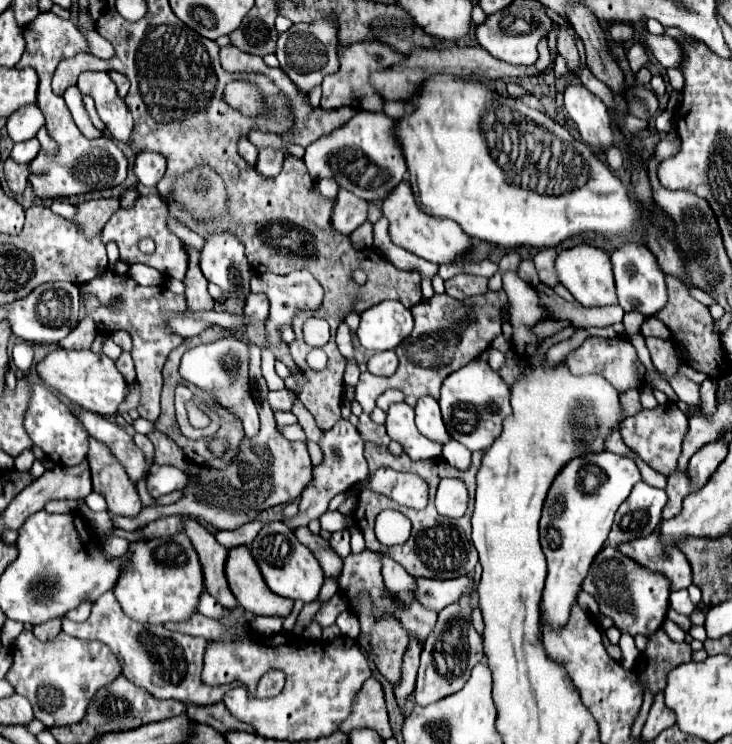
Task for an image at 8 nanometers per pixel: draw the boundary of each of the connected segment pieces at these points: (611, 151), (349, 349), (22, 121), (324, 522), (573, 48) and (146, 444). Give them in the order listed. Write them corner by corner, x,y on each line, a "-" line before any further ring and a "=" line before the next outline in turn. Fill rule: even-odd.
612,146
605,152
607,164
613,170
617,171
623,164
623,152
615,146
=
343,322
343,324
339,326
339,330
337,330
337,346
339,346
341,354
343,354
347,360
355,358
355,346
353,346
351,332
349,332
349,328
347,328
345,322
=
27,104
13,112
7,120
7,132
13,142
23,142
35,138
37,132
45,126
45,116
37,104
=
339,510
335,512
325,512
321,518
321,528
327,530
327,532
339,532
339,530
345,530
347,528
347,516
341,514
=
559,28
557,30
557,50
561,56
565,56
569,68
571,68
571,74
575,76
575,70
577,70
577,60
579,60
579,54
577,54
577,44
575,44
575,38
569,34
567,28
=
135,434
133,440
145,452
145,460
149,460
149,466
151,466
153,464
153,444
151,440
147,436
143,436
143,434

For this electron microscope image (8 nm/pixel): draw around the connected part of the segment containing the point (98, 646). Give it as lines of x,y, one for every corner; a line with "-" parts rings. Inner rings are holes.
23,630
13,644
13,666
5,680
17,694
25,696
35,710
35,718
47,728
69,726
85,716
93,694
113,682
121,666
103,642
87,642
61,632
55,640
39,642
33,632

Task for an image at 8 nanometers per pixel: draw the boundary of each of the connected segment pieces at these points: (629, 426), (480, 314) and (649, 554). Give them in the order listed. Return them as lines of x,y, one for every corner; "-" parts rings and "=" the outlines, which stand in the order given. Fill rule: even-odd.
671,403
658,405
650,410
641,410
637,416
621,422
619,432
623,436
623,442
635,454
639,454
641,460
645,460
653,470
669,476
677,468
677,460
681,456
681,444
689,432
689,422
687,422
687,414
683,414
676,403
=
485,292
481,296
471,296
469,300
453,300
447,294
435,294
427,302
419,302
411,308
415,318
413,334
397,346
399,368
389,378
377,378
369,372
361,374
361,380
355,388
355,400
361,404
363,412
359,416
359,434
365,442
375,444
389,444
389,438
384,425
374,423
370,414
376,406
376,400
389,388
399,388
405,392
407,404
415,404
421,396
439,398
441,382
453,374
455,370
463,368
471,360
489,348
491,340
501,334
503,314
507,312
507,294
501,292
=
655,530
647,538
633,540
629,544
621,544
619,550
625,556
631,556
633,562
641,564
649,572
663,574
671,582
671,592
687,588
691,584
691,566
685,554
679,548
661,550
659,544
659,530

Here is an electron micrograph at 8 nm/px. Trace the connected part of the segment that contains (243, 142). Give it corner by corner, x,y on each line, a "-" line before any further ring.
241,138
237,144
239,144
239,154
241,154
249,164
255,164
255,160
257,160
257,148
255,148
247,138

